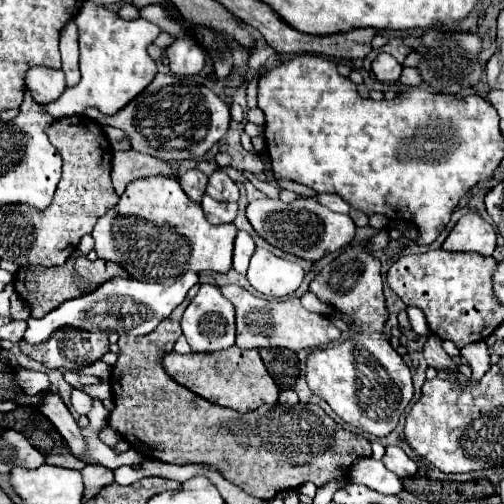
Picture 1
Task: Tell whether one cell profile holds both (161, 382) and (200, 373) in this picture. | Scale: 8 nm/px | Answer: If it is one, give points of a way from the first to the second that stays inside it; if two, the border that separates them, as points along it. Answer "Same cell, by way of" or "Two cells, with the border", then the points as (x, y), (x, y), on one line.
Two cells, with the border (169, 353), (163, 360), (163, 366), (167, 374), (179, 384), (191, 390), (191, 392), (195, 392), (195, 394), (202, 396), (205, 400), (209, 400)

